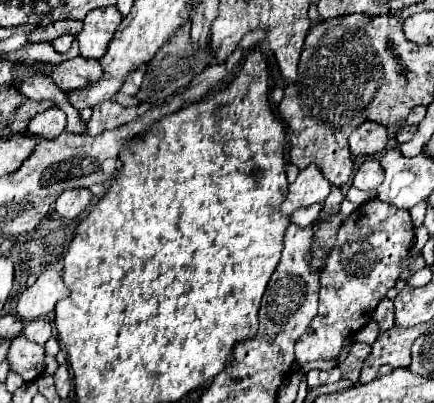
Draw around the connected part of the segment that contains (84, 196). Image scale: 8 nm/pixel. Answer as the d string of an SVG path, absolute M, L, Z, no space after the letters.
M84 188L66 190L56 200L56 212L62 218L76 218L80 212L84 212L84 208L90 204L90 200L92 200L90 190L84 190Z

